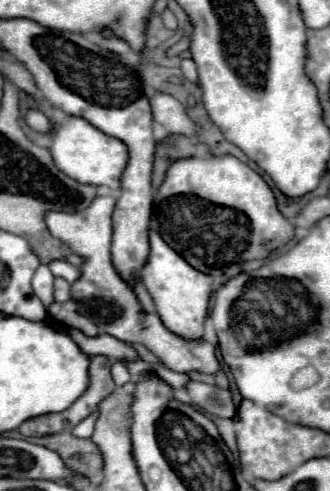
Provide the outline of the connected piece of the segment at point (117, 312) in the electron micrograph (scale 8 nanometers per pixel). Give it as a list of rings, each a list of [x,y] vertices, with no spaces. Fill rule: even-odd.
[[[99,196],[87,210],[81,214],[67,214],[67,212],[47,212],[45,222],[47,228],[55,238],[59,238],[71,252],[87,256],[87,264],[81,266],[83,276],[71,284],[71,296],[77,302],[79,310],[87,312],[91,320],[99,326],[101,332],[111,334],[123,342],[129,344],[143,344],[149,348],[155,356],[161,358],[161,362],[175,370],[175,372],[191,372],[199,370],[205,374],[215,374],[219,370],[219,360],[215,358],[215,348],[211,342],[199,338],[199,340],[187,340],[173,332],[169,332],[161,318],[155,312],[145,312],[143,304],[137,300],[133,288],[119,276],[119,272],[113,266],[111,260],[111,214],[113,214],[115,200]]]

